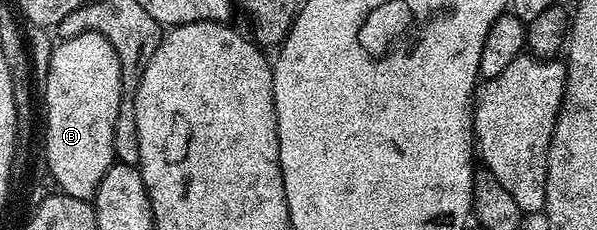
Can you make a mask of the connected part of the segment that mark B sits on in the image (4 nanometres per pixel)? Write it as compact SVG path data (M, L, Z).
M98 32L62 39L54 47L45 89L45 159L64 195L92 201L107 170L115 163L113 131L119 114L121 67L115 46Z

